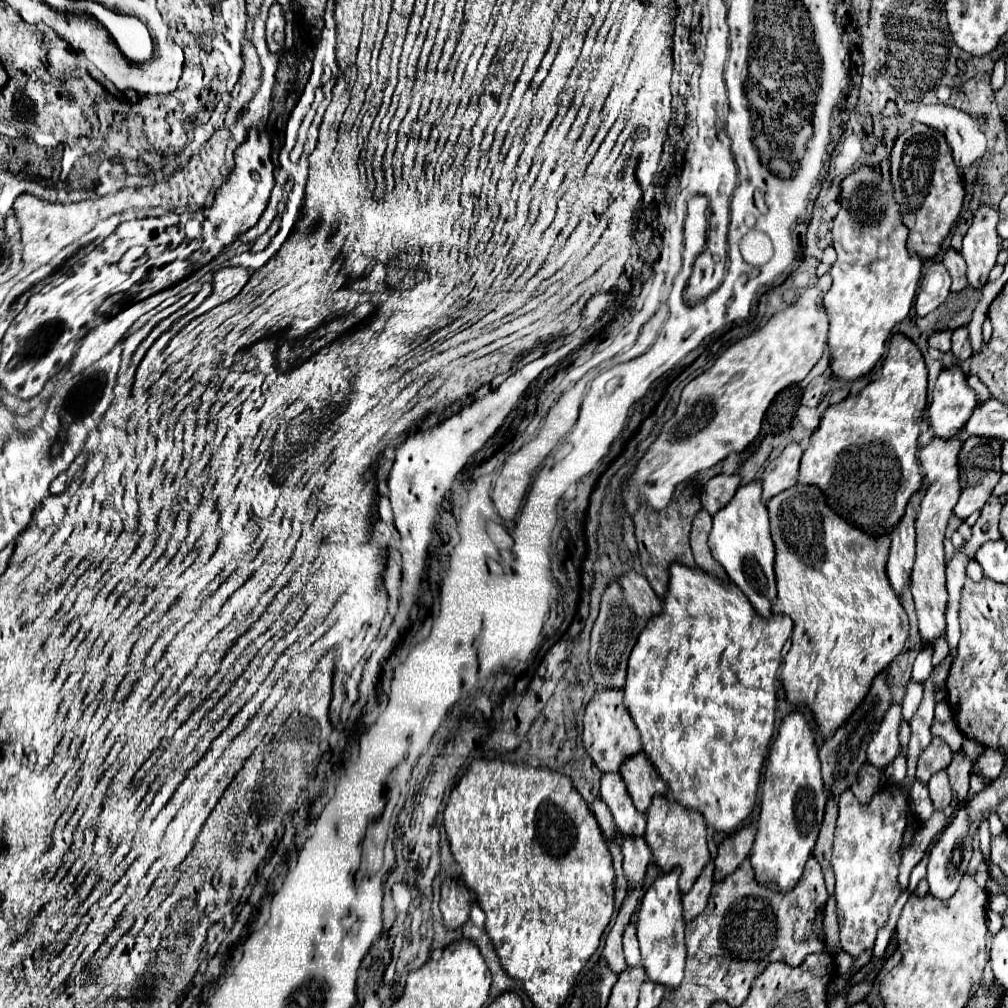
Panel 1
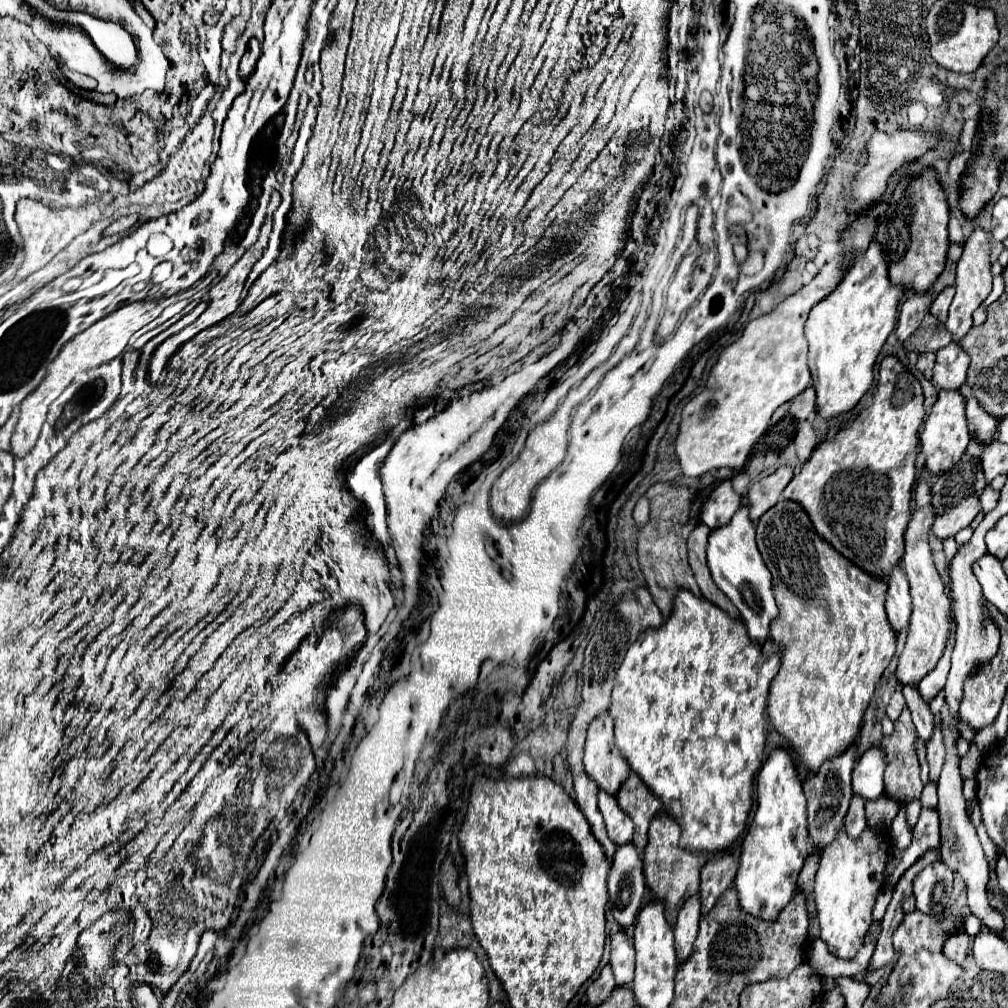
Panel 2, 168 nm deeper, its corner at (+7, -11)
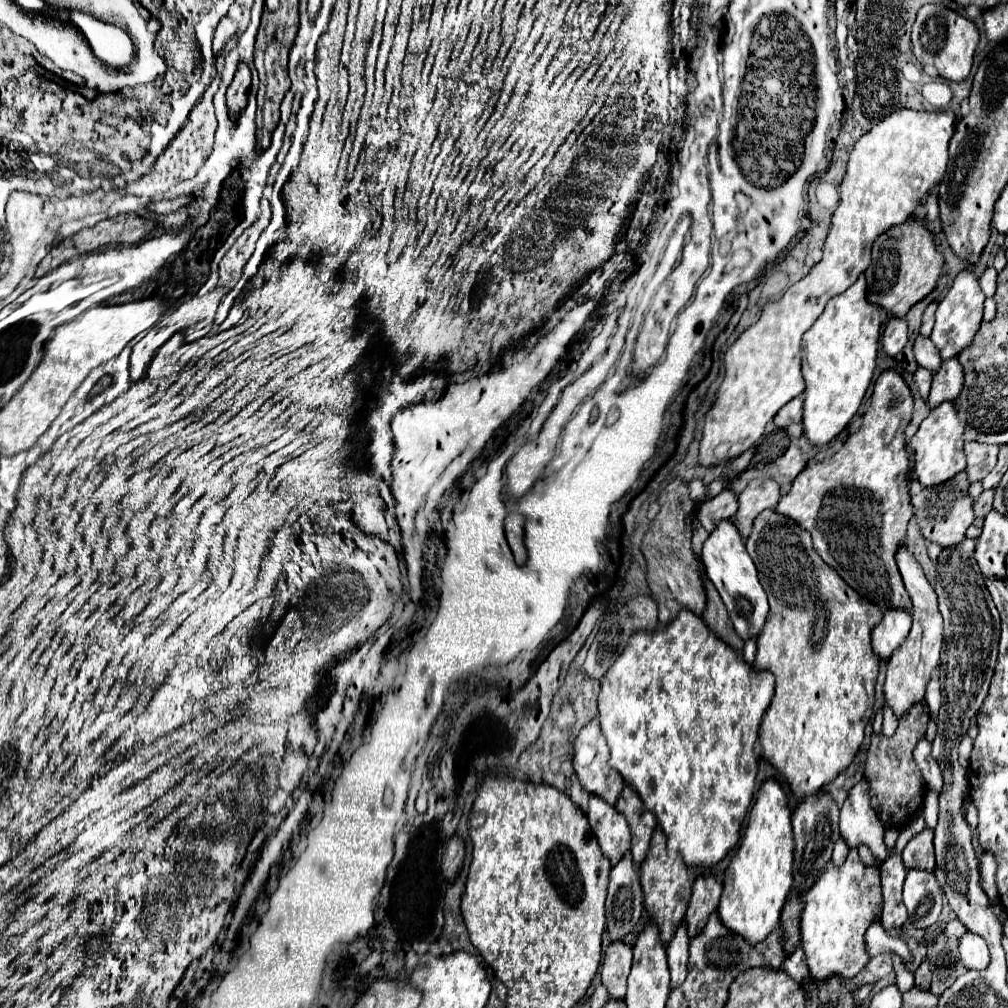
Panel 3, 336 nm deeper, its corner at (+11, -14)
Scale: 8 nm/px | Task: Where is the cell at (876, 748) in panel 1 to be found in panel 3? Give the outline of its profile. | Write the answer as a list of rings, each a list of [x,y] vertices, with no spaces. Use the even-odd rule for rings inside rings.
[[[865,777],[849,791],[841,807],[841,835],[849,847],[865,843],[879,861],[889,857],[889,847],[883,841],[885,827],[871,807],[871,793]]]

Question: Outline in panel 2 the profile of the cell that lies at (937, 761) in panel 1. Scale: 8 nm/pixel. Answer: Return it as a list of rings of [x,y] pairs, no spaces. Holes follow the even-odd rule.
[[[905,706],[901,716],[895,720],[895,730],[891,736],[881,740],[881,750],[885,752],[887,768],[885,768],[885,796],[893,798],[895,802],[911,802],[921,796],[923,782],[919,778],[919,760],[915,748],[915,726],[911,722],[911,712]]]

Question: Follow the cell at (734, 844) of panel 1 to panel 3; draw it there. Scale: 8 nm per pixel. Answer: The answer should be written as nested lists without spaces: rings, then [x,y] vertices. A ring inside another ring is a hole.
[[[701,875],[693,883],[693,895],[689,901],[689,909],[685,913],[685,923],[689,927],[689,937],[695,937],[703,931],[709,915],[717,909],[723,885],[715,879],[715,875]]]

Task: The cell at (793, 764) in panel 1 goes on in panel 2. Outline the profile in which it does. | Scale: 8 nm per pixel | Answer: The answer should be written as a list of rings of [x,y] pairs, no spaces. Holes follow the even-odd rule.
[[[779,748],[763,764],[757,776],[757,810],[743,840],[735,890],[743,912],[761,920],[777,920],[779,912],[797,892],[797,876],[811,852],[803,786],[791,756]]]

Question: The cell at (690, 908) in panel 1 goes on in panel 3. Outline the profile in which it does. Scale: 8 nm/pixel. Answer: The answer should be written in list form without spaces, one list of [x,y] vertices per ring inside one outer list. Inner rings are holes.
[[[681,923],[675,937],[667,945],[669,971],[671,971],[671,987],[679,987],[687,977],[687,961],[689,961],[689,935],[687,925]]]

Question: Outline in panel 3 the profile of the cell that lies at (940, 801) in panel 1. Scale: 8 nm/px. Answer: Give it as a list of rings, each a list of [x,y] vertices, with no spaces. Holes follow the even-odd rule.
[[[927,827],[919,835],[915,835],[907,847],[903,849],[903,865],[907,869],[925,869],[933,871],[935,855],[933,855],[933,831]]]

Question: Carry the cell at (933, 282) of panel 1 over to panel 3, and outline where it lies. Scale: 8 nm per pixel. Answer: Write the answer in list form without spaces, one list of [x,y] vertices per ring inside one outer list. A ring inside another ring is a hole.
[[[891,317],[885,325],[885,331],[883,331],[883,349],[889,353],[889,355],[897,355],[899,351],[903,351],[903,347],[907,345],[909,341],[909,333],[907,333],[907,319],[901,319],[901,317]]]

